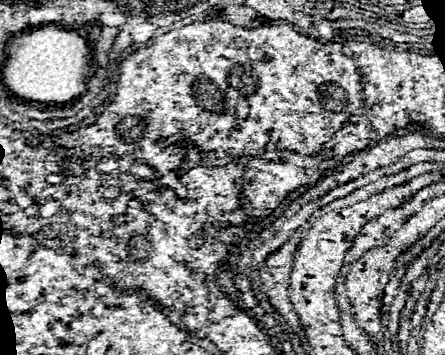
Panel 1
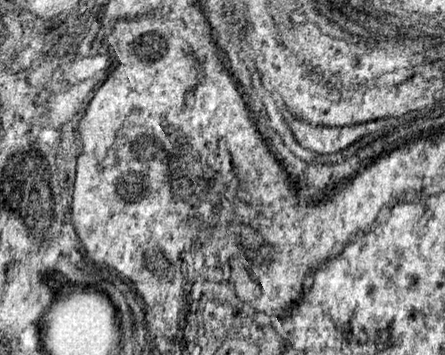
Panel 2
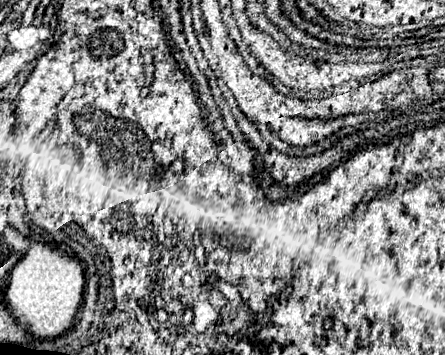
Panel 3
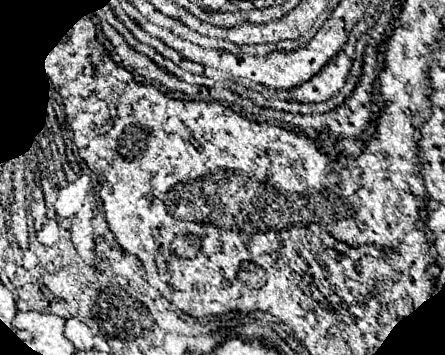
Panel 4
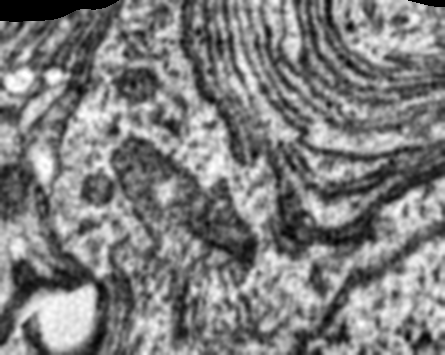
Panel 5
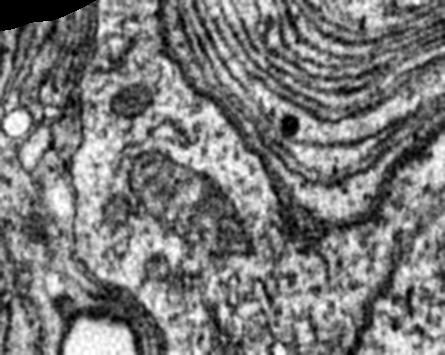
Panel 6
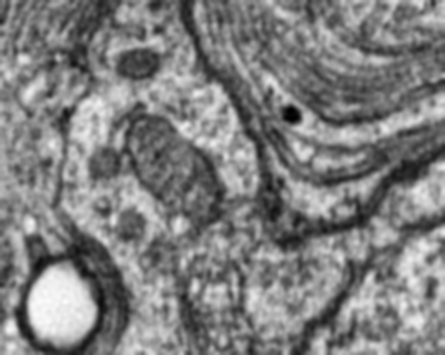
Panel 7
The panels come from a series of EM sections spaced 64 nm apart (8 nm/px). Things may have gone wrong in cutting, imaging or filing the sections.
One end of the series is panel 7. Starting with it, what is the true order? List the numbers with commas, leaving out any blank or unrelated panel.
7, 6, 5, 4, 3, 2, 1

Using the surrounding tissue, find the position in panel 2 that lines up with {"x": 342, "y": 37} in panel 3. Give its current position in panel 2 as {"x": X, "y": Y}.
{"x": 383, "y": 31}

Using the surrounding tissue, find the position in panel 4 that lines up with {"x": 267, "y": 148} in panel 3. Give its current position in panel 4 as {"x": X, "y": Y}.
{"x": 316, "y": 117}

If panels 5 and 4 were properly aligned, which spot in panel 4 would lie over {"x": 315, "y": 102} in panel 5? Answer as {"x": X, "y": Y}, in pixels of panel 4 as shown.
{"x": 265, "y": 27}

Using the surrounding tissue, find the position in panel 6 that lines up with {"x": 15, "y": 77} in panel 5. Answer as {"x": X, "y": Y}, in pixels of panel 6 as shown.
{"x": 14, "y": 122}

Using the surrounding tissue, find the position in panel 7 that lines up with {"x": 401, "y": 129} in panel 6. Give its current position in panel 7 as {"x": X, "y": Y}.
{"x": 402, "y": 142}

